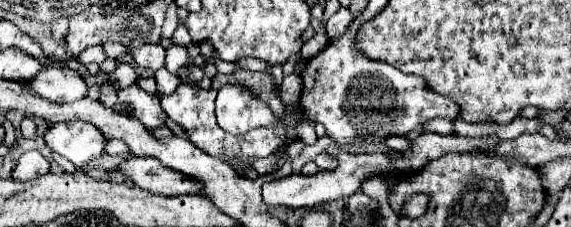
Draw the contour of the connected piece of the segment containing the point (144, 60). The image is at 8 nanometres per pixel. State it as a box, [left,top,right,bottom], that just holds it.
[131,44,165,72]

